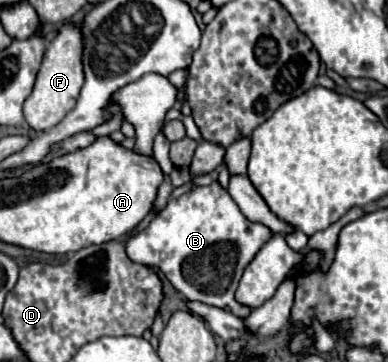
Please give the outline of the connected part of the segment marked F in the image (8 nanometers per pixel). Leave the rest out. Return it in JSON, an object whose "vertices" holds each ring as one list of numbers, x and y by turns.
{"vertices":[[64,23,58,35,48,43,42,67,36,77,34,91,30,99,24,103,24,115,32,129,48,131,52,129,76,103,80,89,84,85,84,65,82,65,82,51,84,51,84,37,82,27,78,23]]}

